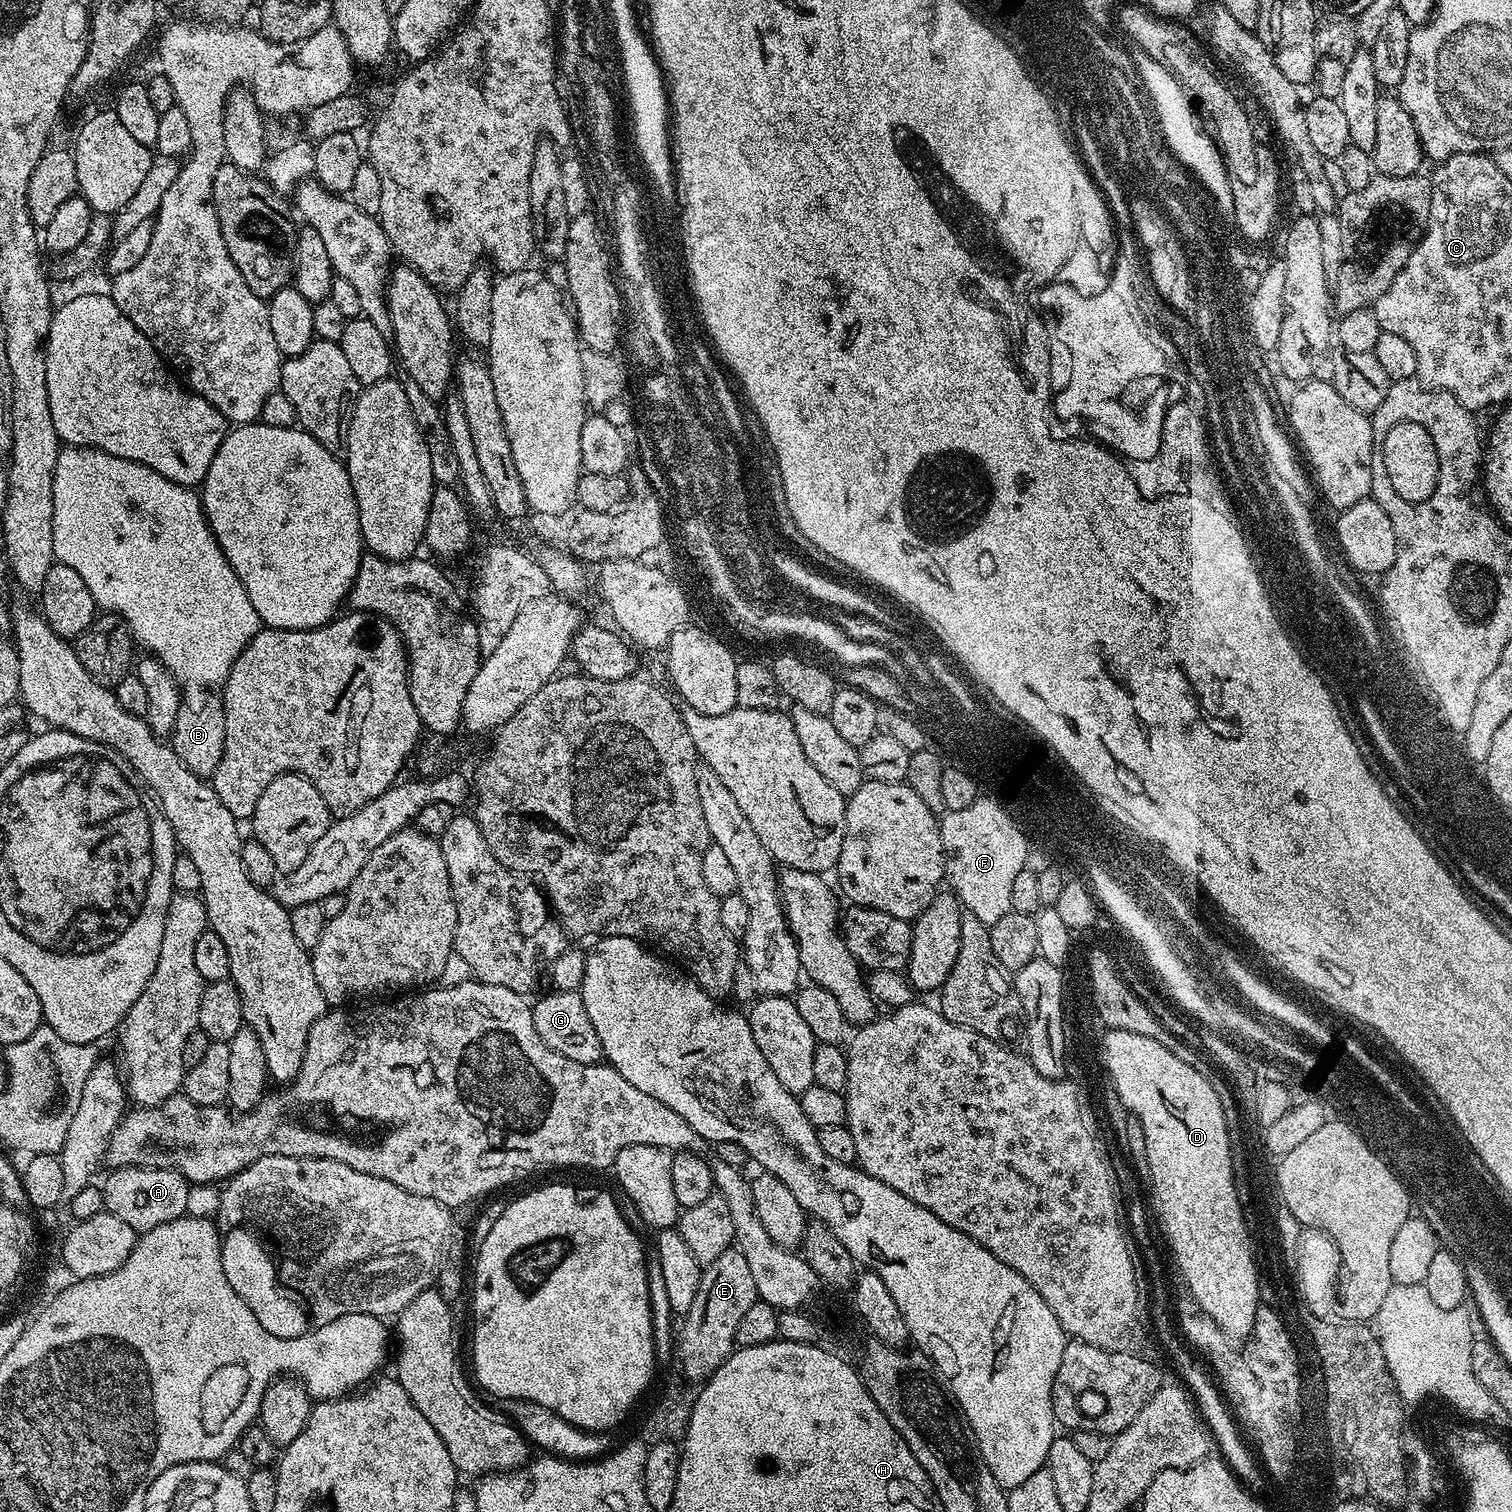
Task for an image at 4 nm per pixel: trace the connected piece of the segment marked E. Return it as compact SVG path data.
M739 1250L723 1252L719 1258L714 1258L714 1262L706 1265L700 1274L694 1306L690 1306L688 1315L683 1317L680 1341L676 1344L676 1356L680 1359L679 1371L685 1381L703 1382L710 1379L732 1357L737 1347L738 1322L742 1322L746 1310L750 1310L757 1299L750 1265L746 1263L746 1258L742 1258Z

